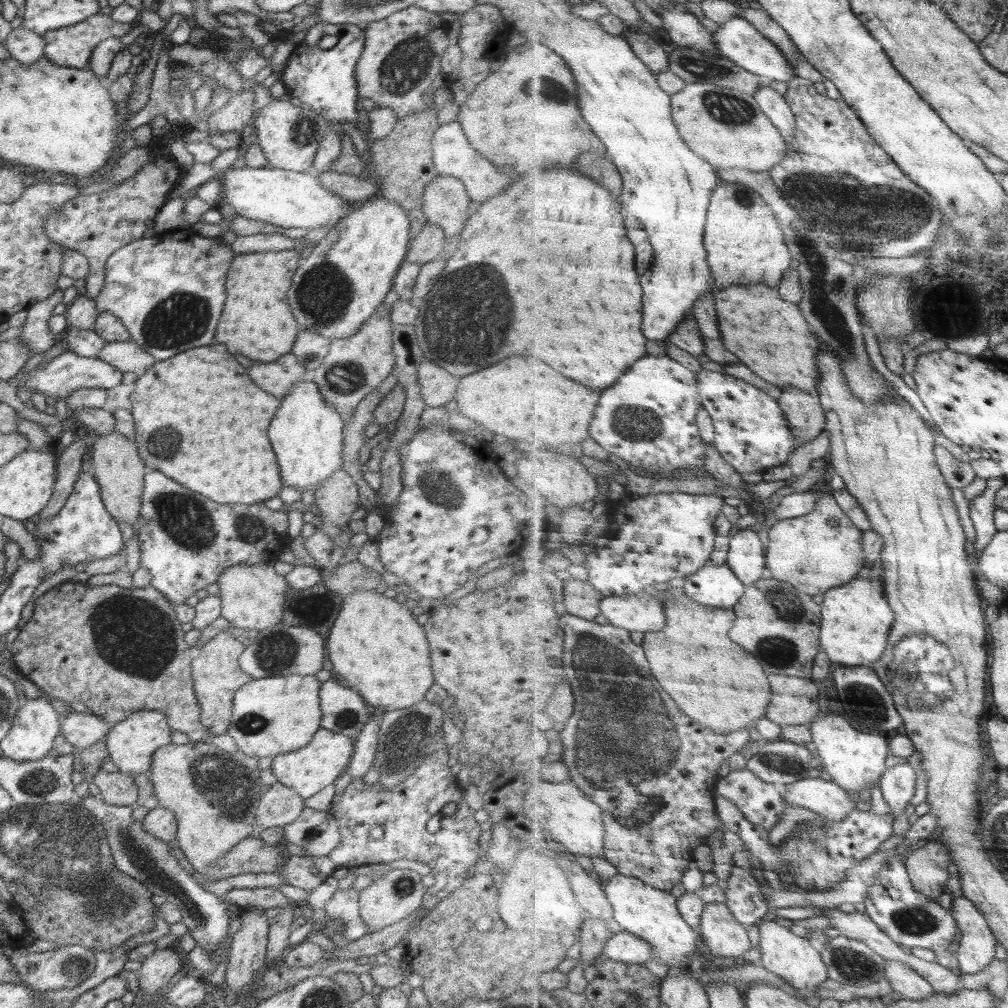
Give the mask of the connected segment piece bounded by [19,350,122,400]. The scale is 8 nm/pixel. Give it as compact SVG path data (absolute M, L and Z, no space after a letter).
M67 350L56 356L44 367L36 367L28 373L24 373L19 385L28 386L32 393L44 395L45 398L61 398L65 400L71 392L79 388L109 389L118 386L122 380L122 373L111 364L100 360L98 357L84 357L76 355L72 350Z

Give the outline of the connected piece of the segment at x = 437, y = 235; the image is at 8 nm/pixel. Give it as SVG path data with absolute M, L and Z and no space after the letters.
M426 223L424 228L410 240L405 260L422 266L434 261L445 248L445 232L435 224Z

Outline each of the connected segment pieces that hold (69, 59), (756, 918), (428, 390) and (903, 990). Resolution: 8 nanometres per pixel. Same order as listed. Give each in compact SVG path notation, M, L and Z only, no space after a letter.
M96 13L70 27L45 32L41 36L46 43L45 57L58 66L84 69L89 63L94 47L98 43L112 37L122 37L130 32L131 29L131 23L118 22L112 20L110 15Z
M734 866L728 880L727 904L744 926L754 926L770 912L763 886L748 869Z
M425 359L417 366L417 383L427 406L437 407L454 399L459 378Z
M888 961L886 976L890 985L904 999L927 999L936 994L934 985L925 976L915 971L908 963Z

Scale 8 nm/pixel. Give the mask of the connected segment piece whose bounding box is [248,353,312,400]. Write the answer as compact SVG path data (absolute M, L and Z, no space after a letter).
M286 353L274 362L254 362L248 374L256 386L282 400L296 383L310 379L312 371L298 364L294 354Z

